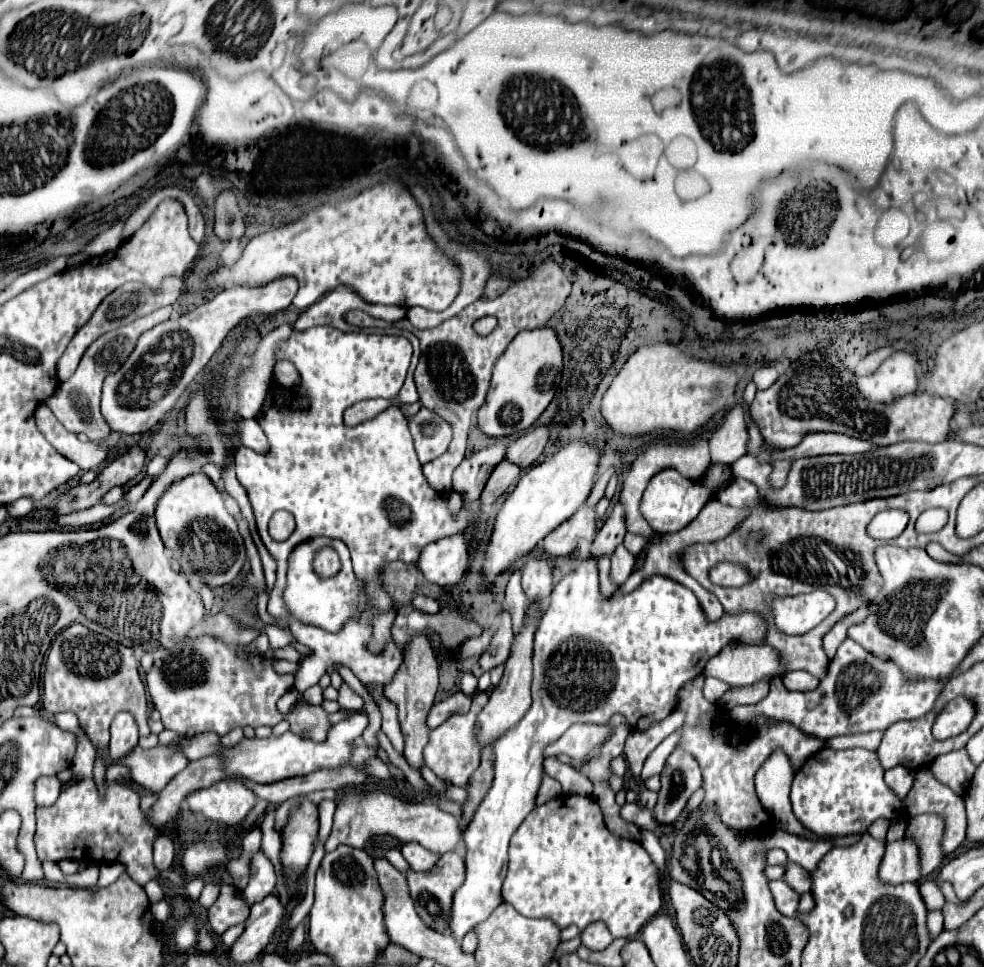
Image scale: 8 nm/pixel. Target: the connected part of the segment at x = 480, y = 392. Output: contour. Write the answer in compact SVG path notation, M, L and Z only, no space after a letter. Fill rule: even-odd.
M546 259L532 271L530 277L516 281L502 295L494 299L480 297L456 317L444 321L440 327L420 331L410 327L406 319L396 323L396 327L412 331L420 339L422 355L420 355L420 365L414 371L414 381L416 381L422 405L428 407L430 411L436 411L454 429L454 439L448 451L440 459L434 459L422 467L424 477L432 485L432 489L440 493L452 491L452 473L464 459L468 431L472 427L472 413L480 409L484 403L496 359L504 353L504 349L518 335L518 331L546 325L548 319L562 307L568 293L570 293L570 281L566 279L562 267L556 261ZM486 315L494 315L498 319L498 327L490 335L480 337L472 329L472 323Z

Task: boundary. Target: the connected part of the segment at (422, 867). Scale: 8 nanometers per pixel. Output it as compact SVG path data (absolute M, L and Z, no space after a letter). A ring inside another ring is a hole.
M404 843L402 845L402 855L408 861L412 871L430 871L440 859L438 853L432 853L428 849L424 849L420 843Z

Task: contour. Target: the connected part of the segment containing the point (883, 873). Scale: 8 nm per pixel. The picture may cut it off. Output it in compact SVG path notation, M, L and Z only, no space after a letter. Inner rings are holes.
M902 837L886 845L886 855L880 865L880 877L886 883L918 881L920 873L920 849L912 837Z

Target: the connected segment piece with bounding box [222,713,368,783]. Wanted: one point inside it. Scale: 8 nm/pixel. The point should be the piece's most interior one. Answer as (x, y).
(265, 760)

